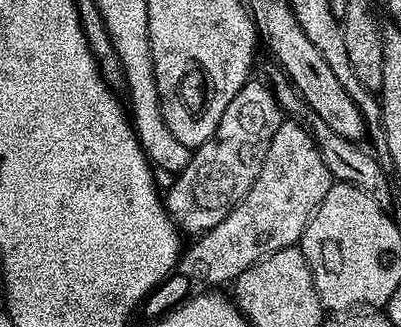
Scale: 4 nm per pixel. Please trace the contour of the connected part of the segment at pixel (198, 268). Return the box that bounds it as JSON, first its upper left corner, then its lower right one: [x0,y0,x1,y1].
[180,119,332,286]

